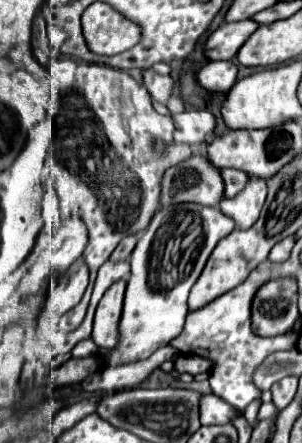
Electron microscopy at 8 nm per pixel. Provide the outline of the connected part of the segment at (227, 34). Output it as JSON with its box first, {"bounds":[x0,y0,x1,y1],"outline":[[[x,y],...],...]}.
{"bounds":[203,20,257,60],"outline":[[[241,20],[231,24],[221,24],[215,32],[207,36],[207,42],[203,44],[205,58],[209,60],[231,60],[237,50],[241,48],[243,40],[251,36],[251,32],[257,28],[253,20]]]}

